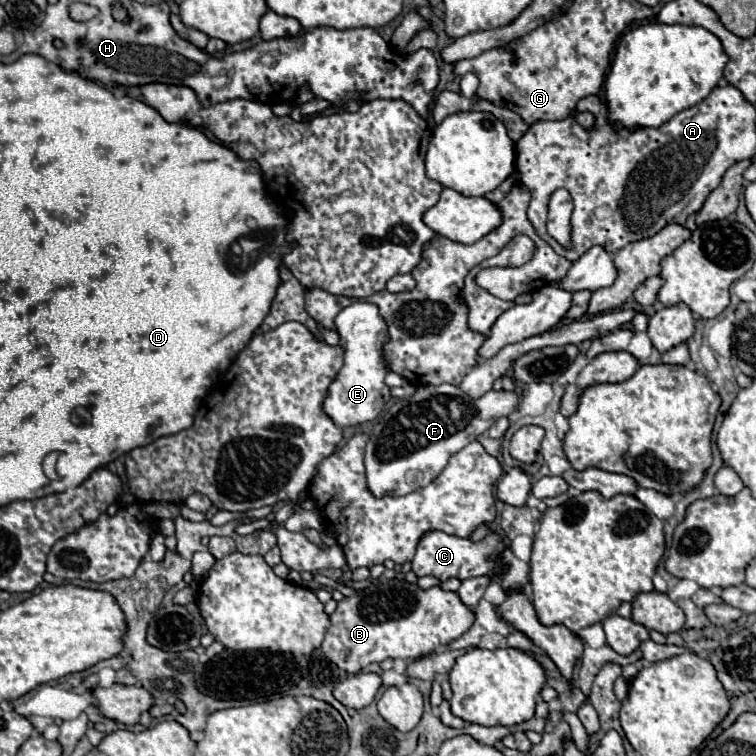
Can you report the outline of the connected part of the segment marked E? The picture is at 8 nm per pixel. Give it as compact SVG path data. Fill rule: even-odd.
M355 301L335 317L335 329L339 335L339 345L345 349L345 363L337 379L329 387L323 409L337 427L351 427L373 421L381 413L381 395L383 407L391 397L389 387L385 385L385 375L391 369L383 353L387 341L391 339L387 337L387 323L379 315L377 305L367 301Z

